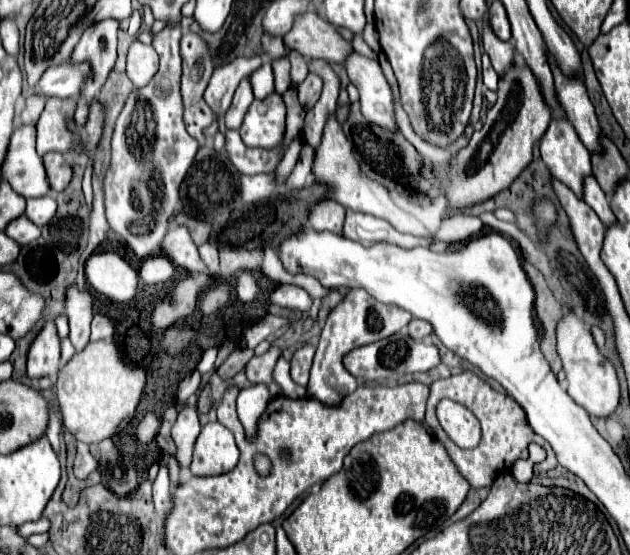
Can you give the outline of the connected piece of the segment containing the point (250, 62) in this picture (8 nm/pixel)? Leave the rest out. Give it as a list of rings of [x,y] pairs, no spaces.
[[[261,56],[251,58],[235,58],[235,62],[227,62],[227,66],[219,66],[213,70],[209,86],[205,90],[205,102],[211,106],[215,114],[225,114],[231,106],[233,94],[243,76],[249,76],[263,64]]]

